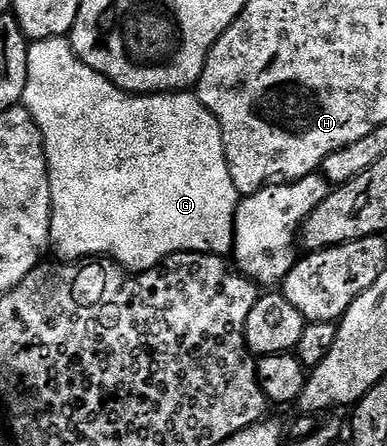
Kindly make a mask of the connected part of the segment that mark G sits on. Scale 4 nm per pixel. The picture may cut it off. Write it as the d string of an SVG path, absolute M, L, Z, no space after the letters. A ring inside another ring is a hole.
M70 54L69 59L61 59L58 63L49 63L45 67L45 95L26 94L23 105L31 113L35 125L39 125L43 145L45 146L45 156L49 166L49 184L51 185L51 205L53 206L53 216L51 217L51 251L58 260L61 261L85 261L90 257L108 257L112 262L120 265L126 272L136 273L139 271L150 271L152 267L158 267L164 259L170 255L178 255L180 251L198 251L204 255L228 256L233 250L233 230L235 229L235 217L239 196L235 189L235 181L231 181L231 173L227 169L227 157L223 149L223 133L219 129L219 121L203 104L197 99L196 94L189 91L163 91L152 95L134 95L130 92L119 89L112 83L106 75L99 74L95 69L88 67L78 55Z

